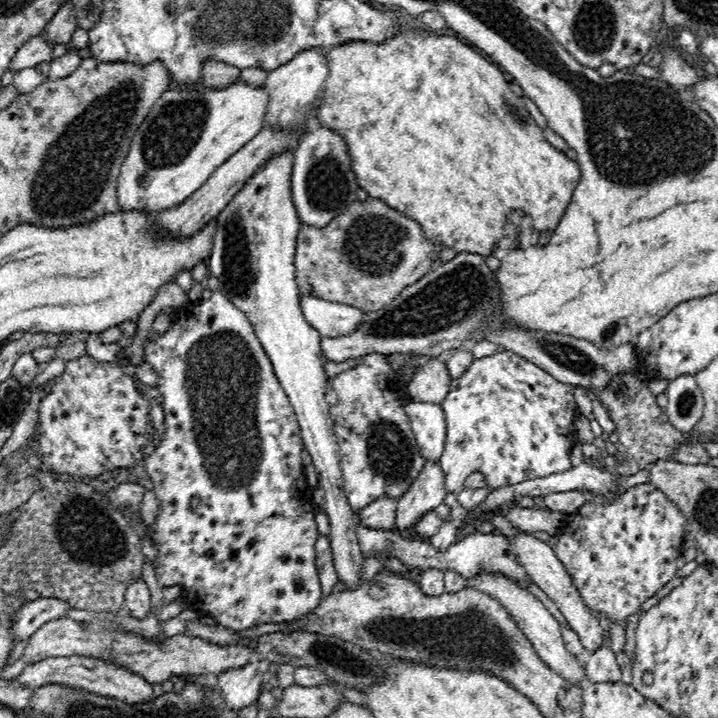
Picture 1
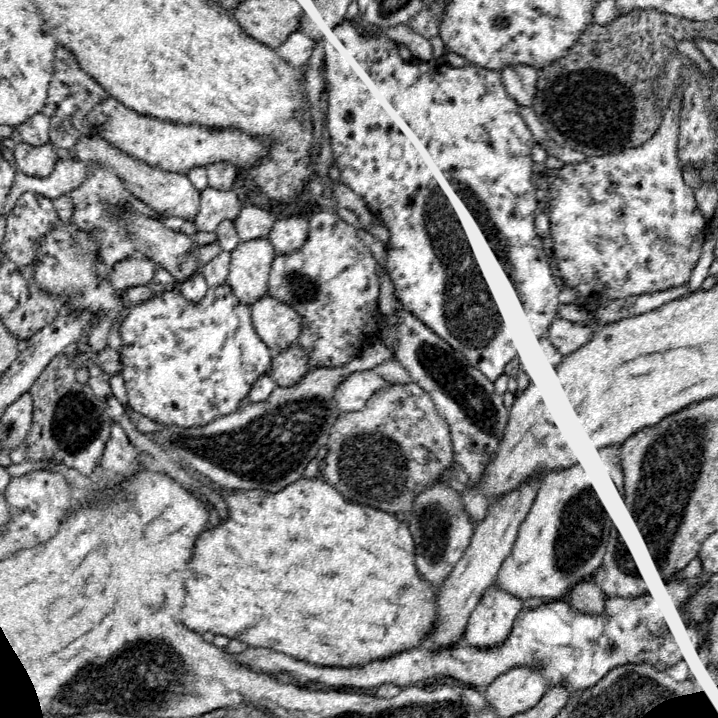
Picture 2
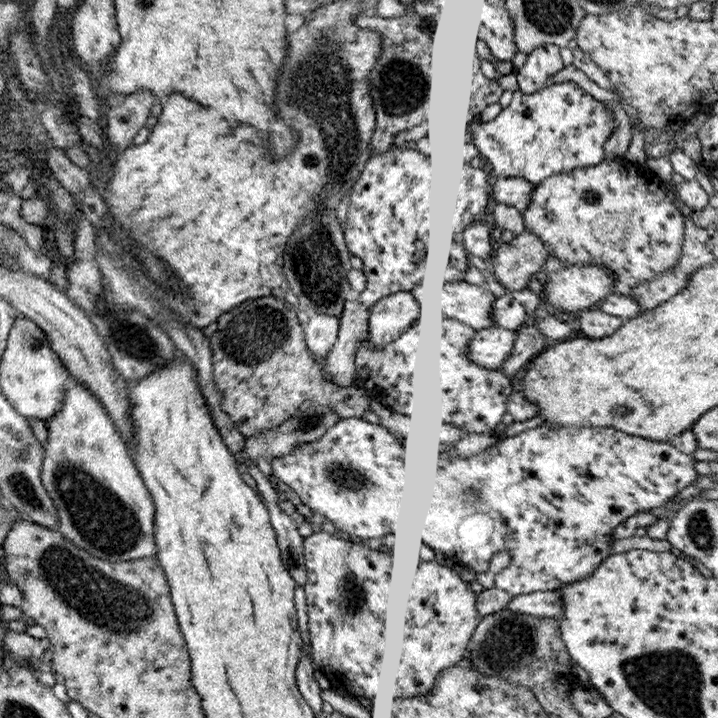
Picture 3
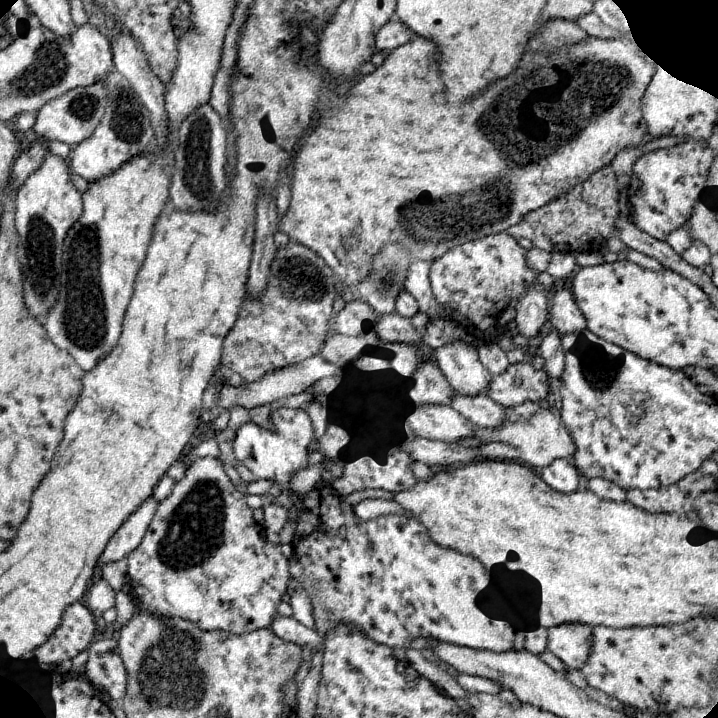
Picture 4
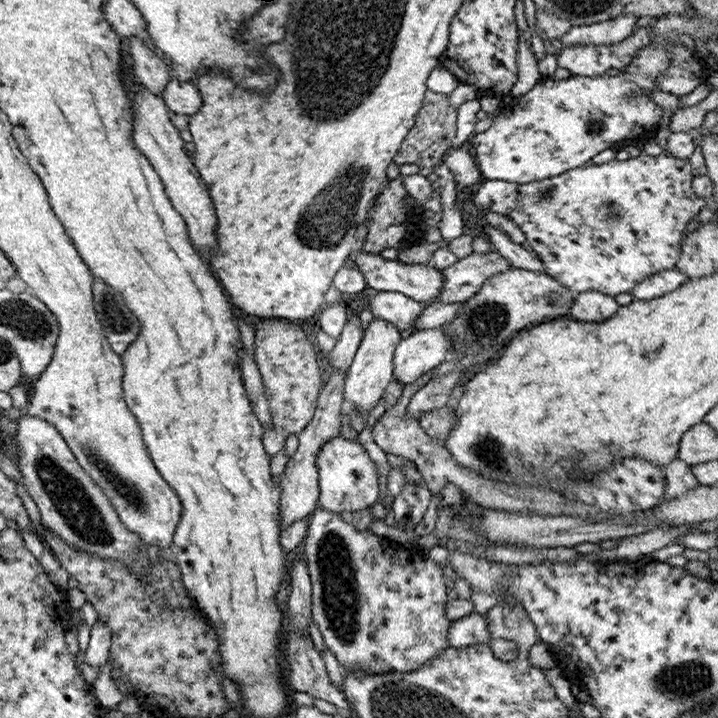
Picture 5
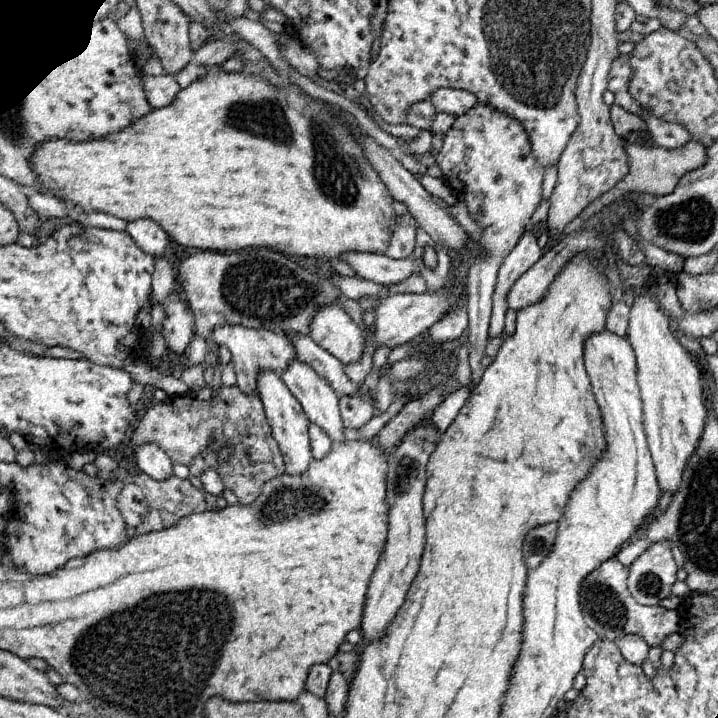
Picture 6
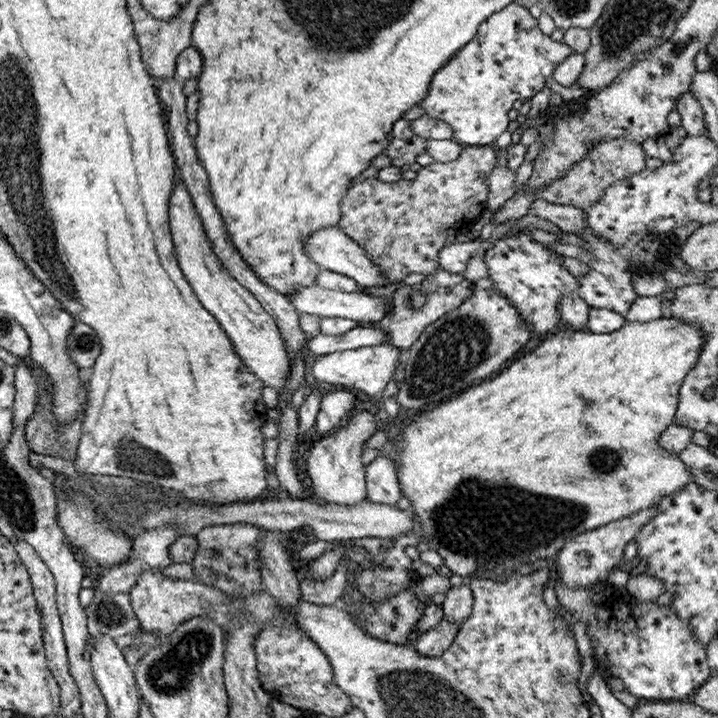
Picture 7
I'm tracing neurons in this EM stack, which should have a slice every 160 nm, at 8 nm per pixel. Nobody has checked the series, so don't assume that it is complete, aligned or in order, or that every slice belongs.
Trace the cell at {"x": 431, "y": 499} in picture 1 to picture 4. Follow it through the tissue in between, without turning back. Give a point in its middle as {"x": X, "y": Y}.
{"x": 458, "y": 362}

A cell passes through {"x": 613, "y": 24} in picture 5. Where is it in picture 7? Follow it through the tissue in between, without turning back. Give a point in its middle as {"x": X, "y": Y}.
{"x": 508, "y": 61}

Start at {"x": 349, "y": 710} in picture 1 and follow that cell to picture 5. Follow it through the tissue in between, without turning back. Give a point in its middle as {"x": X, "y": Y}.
{"x": 701, "y": 443}

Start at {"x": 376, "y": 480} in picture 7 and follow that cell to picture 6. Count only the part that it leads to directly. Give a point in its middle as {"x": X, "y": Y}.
{"x": 382, "y": 269}

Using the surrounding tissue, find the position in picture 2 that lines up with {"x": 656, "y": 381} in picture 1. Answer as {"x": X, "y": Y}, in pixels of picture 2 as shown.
{"x": 44, "y": 451}

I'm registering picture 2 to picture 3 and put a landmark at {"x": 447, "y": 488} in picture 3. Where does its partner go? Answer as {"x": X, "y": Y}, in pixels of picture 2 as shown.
{"x": 450, "y": 238}

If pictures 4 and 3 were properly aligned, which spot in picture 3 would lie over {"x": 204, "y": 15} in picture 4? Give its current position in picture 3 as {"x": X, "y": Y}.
{"x": 10, "y": 194}

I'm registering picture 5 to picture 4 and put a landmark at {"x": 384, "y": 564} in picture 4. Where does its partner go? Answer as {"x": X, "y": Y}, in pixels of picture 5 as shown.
{"x": 519, "y": 492}

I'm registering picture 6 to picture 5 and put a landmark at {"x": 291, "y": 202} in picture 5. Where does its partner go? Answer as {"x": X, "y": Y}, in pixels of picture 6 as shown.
{"x": 313, "y": 544}

